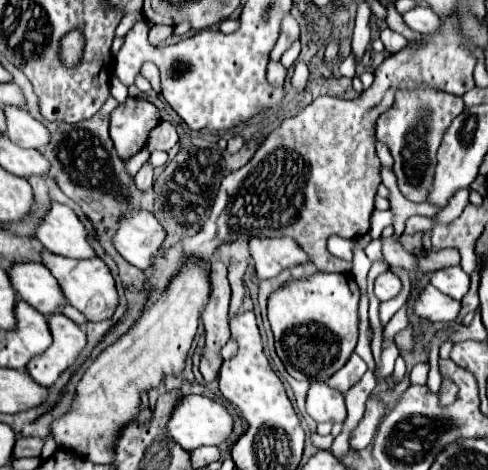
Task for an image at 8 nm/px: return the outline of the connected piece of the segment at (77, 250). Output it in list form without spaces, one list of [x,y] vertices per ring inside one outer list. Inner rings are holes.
[[[52,202],[50,212],[38,226],[36,238],[54,254],[86,260],[96,258],[94,248],[88,242],[88,232],[84,224],[78,220],[72,208]]]

